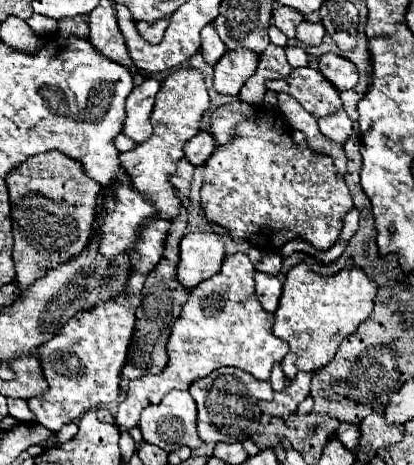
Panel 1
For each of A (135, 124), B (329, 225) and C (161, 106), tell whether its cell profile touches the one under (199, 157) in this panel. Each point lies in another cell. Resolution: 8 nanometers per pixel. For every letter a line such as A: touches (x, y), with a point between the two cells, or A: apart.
A: apart
B: touches (211, 154)
C: touches (187, 141)

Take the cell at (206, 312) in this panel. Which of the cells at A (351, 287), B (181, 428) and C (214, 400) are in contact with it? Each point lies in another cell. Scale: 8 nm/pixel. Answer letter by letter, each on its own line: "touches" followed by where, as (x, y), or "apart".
A: touches (279, 339)
B: touches (159, 402)
C: touches (227, 367)

